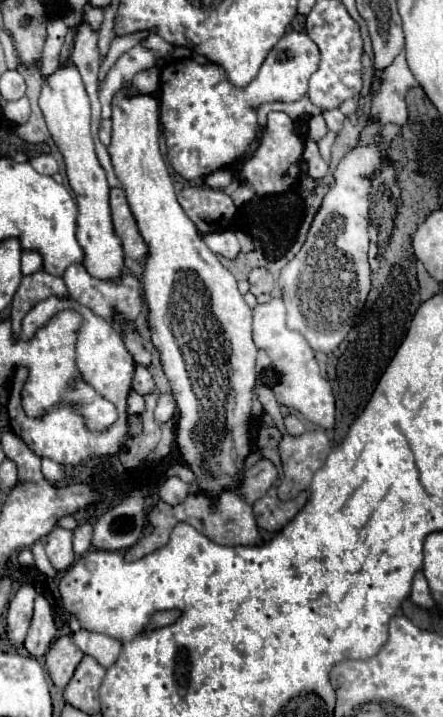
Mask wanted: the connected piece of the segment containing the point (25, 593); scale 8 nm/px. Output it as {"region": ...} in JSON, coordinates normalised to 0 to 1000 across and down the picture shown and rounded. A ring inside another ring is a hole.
{"region":[[[50,816],[18,844],[14,866],[18,866],[18,888],[23,888],[27,900],[54,897],[54,888],[59,888],[59,880],[63,880],[63,872],[72,863],[77,833],[81,833],[77,819]]]}

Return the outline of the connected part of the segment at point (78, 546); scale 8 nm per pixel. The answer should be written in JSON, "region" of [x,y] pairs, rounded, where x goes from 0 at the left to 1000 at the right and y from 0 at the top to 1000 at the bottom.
{"region":[[[181,734],[165,741],[165,767],[174,775],[185,775],[199,768],[199,759],[205,756],[208,748],[185,745]]]}

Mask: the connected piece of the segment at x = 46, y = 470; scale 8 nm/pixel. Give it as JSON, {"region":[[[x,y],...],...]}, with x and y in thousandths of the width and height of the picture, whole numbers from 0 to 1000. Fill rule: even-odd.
{"region":[[[95,640],[95,662],[108,668],[108,674],[131,674],[135,668],[144,668],[149,654],[135,651],[131,646],[117,646],[113,640]]]}

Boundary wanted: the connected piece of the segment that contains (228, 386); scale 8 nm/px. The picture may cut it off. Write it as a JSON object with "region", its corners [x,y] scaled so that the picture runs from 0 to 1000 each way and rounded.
{"region":[[[289,116],[257,132],[253,199],[244,211],[339,353],[325,372],[325,420],[339,431],[334,448],[343,456],[343,476],[361,490],[366,512],[388,534],[388,548],[406,573],[397,621],[411,643],[447,662],[433,682],[488,693],[515,676],[542,674],[537,654],[569,623],[569,540],[578,531],[573,506],[582,492],[569,476],[569,431],[551,423],[528,384],[497,370],[492,358],[470,347],[456,331],[447,331],[438,311],[397,280],[384,241],[361,216],[361,152],[343,132],[293,132]]]}

